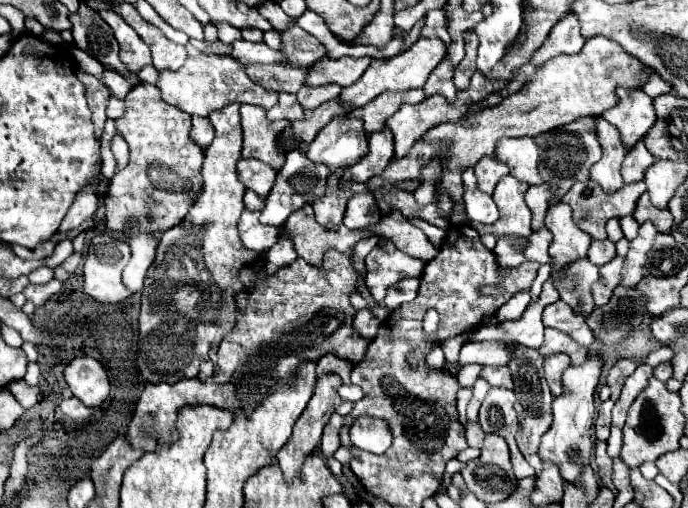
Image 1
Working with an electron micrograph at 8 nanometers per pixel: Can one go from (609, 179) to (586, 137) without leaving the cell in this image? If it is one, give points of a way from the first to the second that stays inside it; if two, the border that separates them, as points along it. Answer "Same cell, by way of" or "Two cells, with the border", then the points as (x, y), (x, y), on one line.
Two cells, with the border (590, 179), (590, 169), (601, 159), (602, 156), (602, 148), (600, 142), (598, 141), (596, 131), (596, 117)

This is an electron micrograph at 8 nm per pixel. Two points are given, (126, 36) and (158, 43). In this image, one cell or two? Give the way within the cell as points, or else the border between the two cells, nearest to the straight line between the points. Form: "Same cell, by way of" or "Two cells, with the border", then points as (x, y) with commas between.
Two cells, with the border (112, 9), (117, 11), (123, 17), (123, 20), (149, 45), (152, 63)

